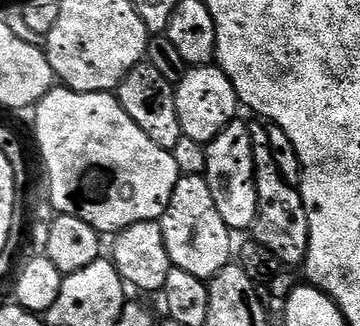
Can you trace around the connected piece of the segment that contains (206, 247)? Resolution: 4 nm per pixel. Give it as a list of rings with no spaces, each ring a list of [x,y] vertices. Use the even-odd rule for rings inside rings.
[[[181,176],[174,187],[170,207],[166,207],[159,222],[162,239],[166,239],[166,251],[170,251],[175,268],[190,271],[190,275],[198,275],[198,279],[209,282],[233,260],[234,233],[226,227],[226,223],[222,223],[222,215],[218,215],[218,207],[214,207],[214,195],[208,186],[207,176]]]

